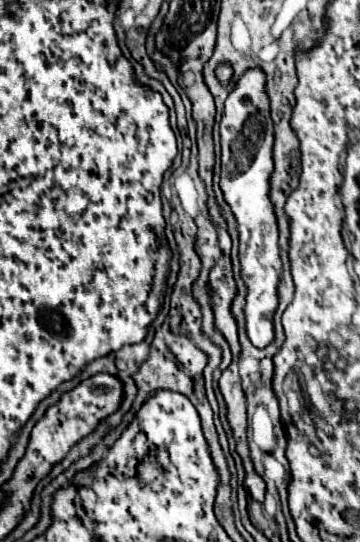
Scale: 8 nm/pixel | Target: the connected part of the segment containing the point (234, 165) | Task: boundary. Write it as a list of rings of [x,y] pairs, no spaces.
[[[249,69],[237,81],[235,89],[225,99],[225,111],[219,123],[221,135],[221,191],[231,207],[239,231],[239,263],[241,277],[247,287],[245,297],[245,329],[249,341],[263,349],[273,337],[273,311],[277,309],[277,283],[281,273],[277,223],[271,199],[267,197],[267,177],[271,175],[271,107],[265,93],[265,77],[261,69]]]

